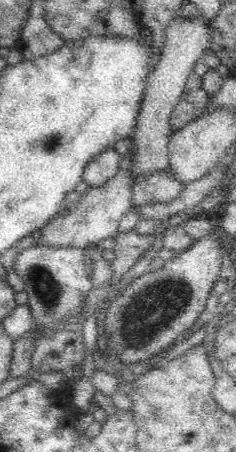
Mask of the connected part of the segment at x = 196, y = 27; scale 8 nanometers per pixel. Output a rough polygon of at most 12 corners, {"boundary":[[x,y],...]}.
{"boundary":[[210,20],[164,28],[132,130],[139,176],[168,167],[170,119],[196,64]]}

